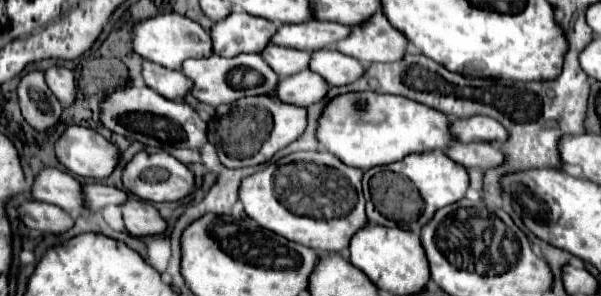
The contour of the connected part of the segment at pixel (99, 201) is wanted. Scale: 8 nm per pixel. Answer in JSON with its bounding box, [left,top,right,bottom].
[85,184,129,212]

